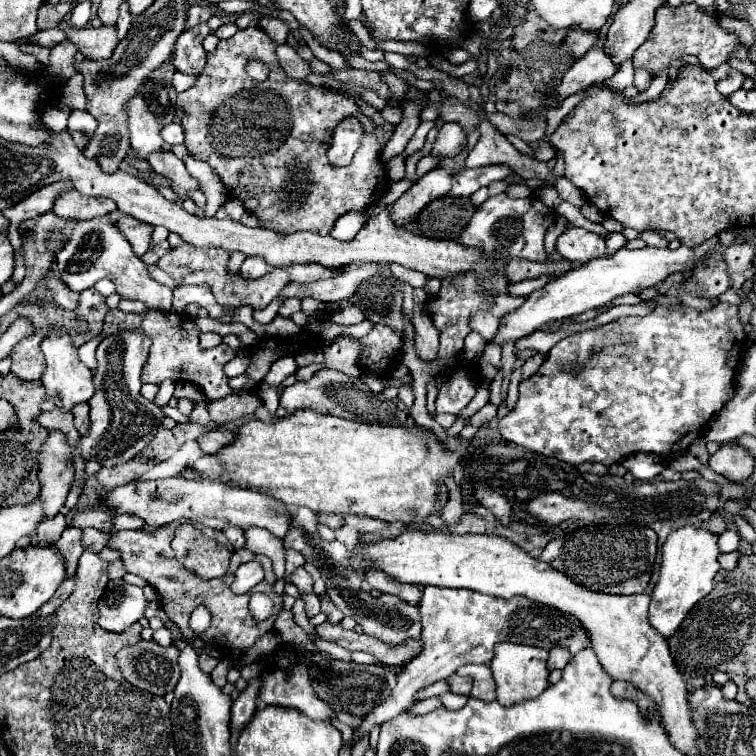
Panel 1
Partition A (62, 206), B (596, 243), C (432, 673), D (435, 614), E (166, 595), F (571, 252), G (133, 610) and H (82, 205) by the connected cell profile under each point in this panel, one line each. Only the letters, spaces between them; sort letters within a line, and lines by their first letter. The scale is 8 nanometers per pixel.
A H
B F
C D
E
G

